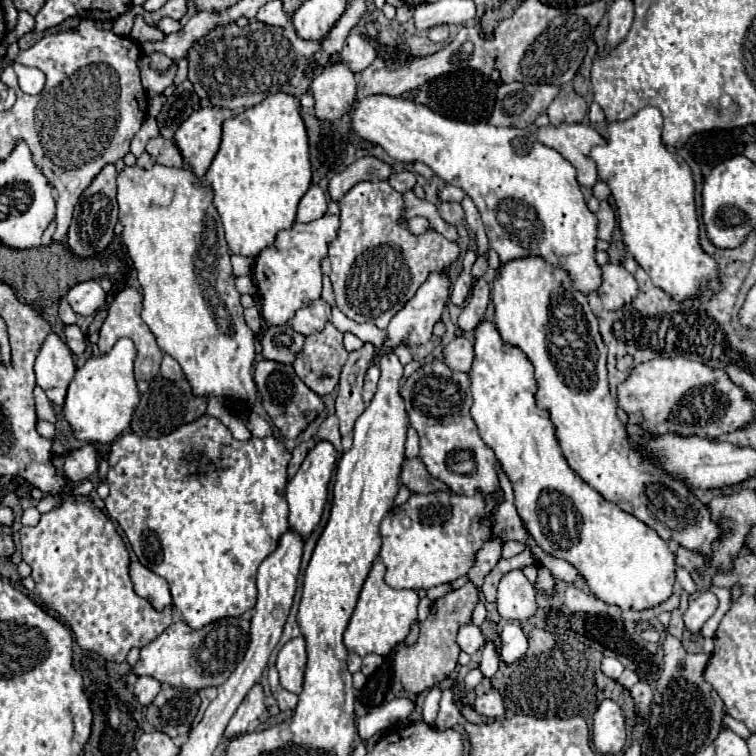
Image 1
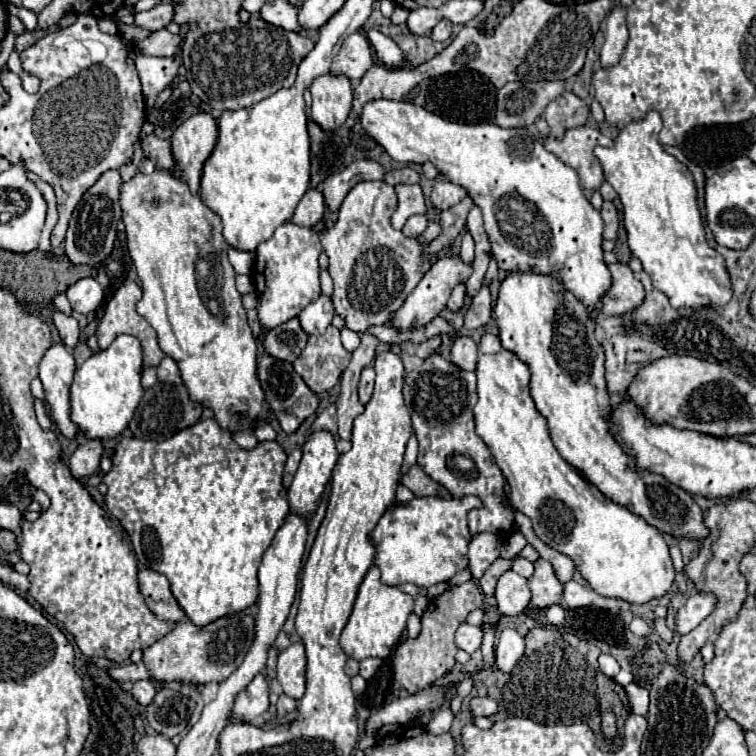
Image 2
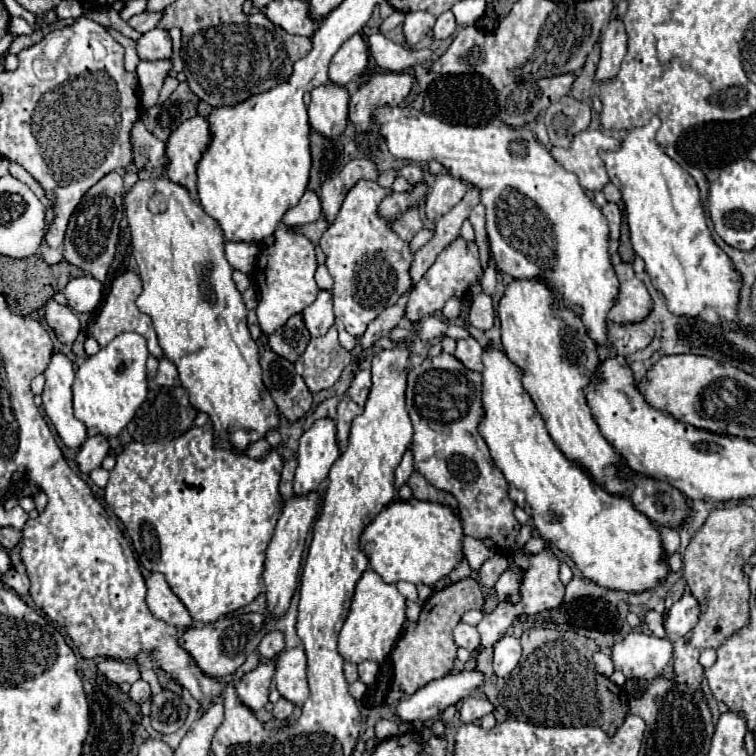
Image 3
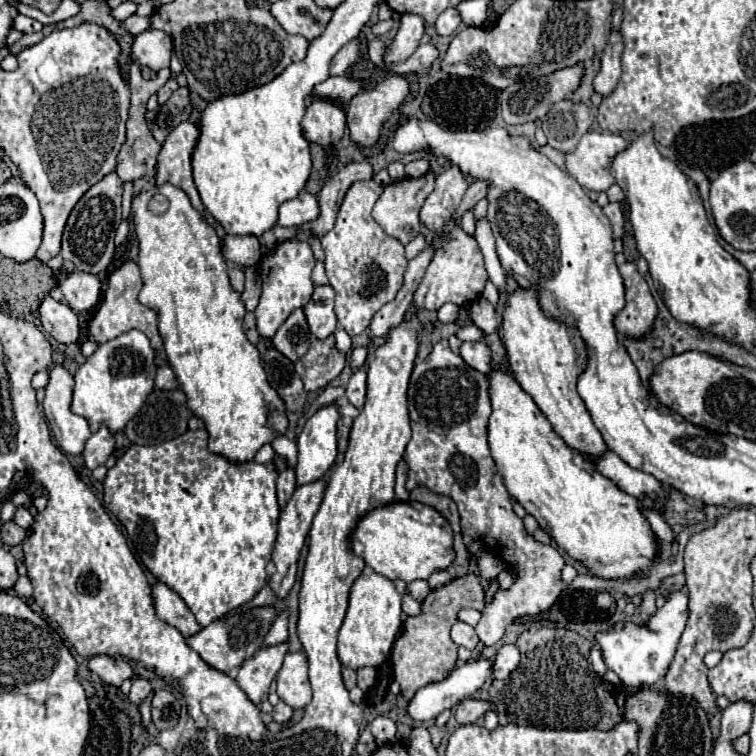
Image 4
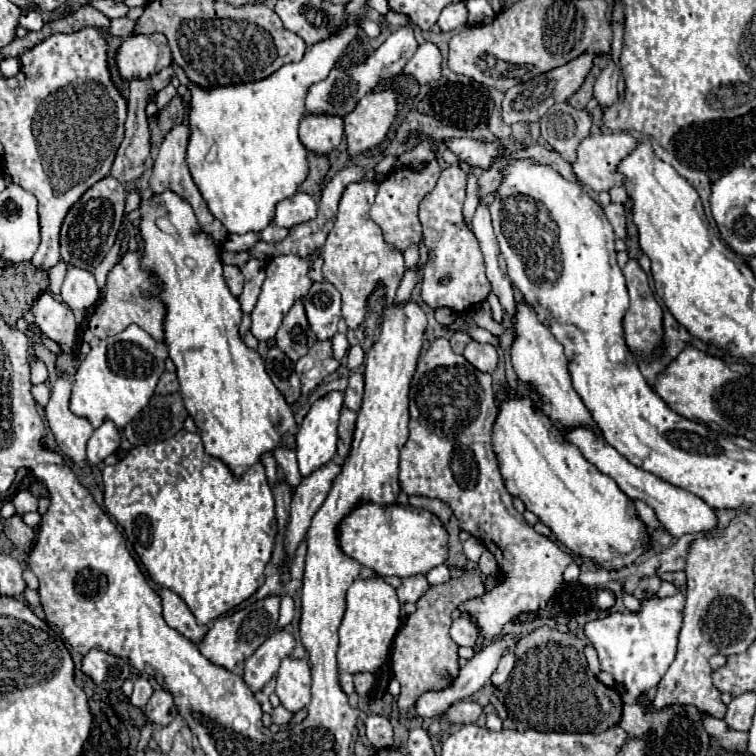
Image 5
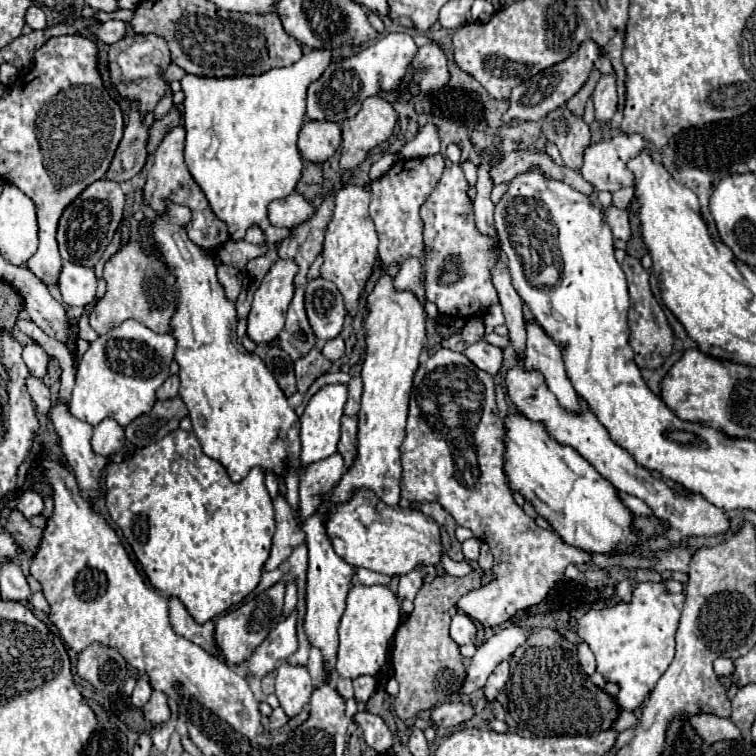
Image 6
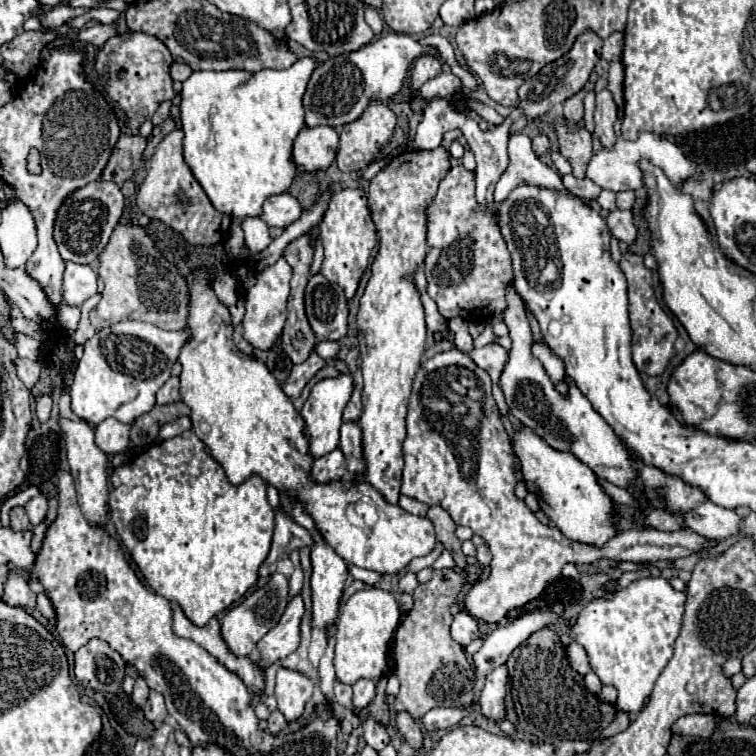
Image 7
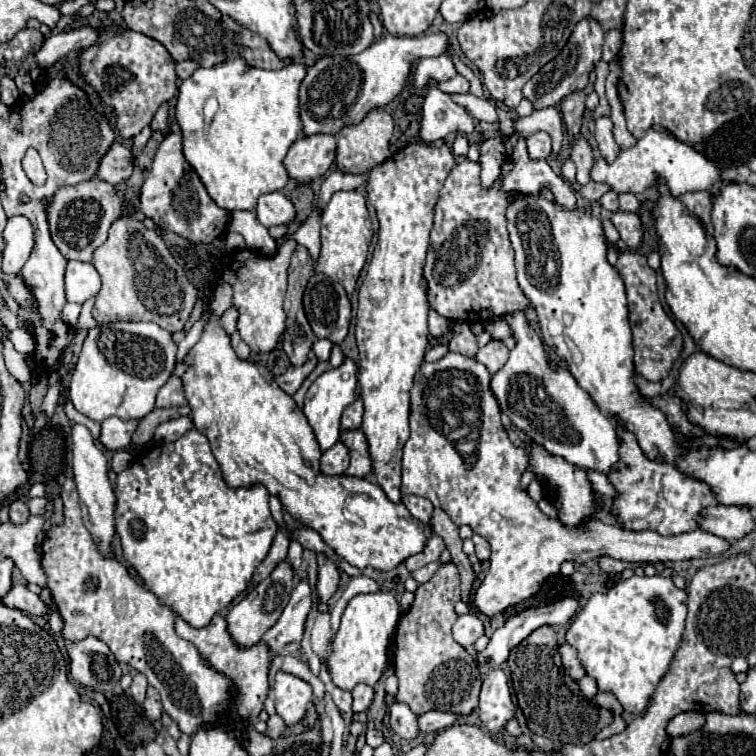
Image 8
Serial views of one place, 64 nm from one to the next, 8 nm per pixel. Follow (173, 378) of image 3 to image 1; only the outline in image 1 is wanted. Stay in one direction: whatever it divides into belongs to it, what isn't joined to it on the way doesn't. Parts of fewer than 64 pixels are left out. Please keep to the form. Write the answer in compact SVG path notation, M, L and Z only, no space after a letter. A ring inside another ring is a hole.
M164 354L164 358L162 358L160 374L162 374L164 378L172 380L172 382L176 382L176 380L182 380L182 378L184 378L184 374L182 374L182 368L178 366L178 362L176 362L172 356L168 356L168 354Z

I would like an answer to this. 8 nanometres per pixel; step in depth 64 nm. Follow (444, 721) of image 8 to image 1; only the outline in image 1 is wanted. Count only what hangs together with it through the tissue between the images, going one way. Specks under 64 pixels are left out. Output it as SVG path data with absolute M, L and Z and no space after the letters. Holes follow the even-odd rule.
M490 690L484 696L474 700L474 710L486 718L498 718L504 714L504 700L502 700L500 692Z

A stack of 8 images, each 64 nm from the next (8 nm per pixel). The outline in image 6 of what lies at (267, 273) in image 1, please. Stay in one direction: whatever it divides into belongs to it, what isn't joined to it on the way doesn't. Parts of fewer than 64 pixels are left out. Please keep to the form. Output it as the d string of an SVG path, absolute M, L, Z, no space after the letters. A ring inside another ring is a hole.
M280 258L268 270L268 274L262 278L260 286L254 292L252 308L250 308L250 314L248 314L248 338L252 342L256 342L256 344L268 344L274 338L278 338L278 334L280 334L280 330L284 326L288 304L290 304L290 300L294 296L294 284L292 284L292 280L294 280L296 272L298 272L298 266L294 266L294 262Z

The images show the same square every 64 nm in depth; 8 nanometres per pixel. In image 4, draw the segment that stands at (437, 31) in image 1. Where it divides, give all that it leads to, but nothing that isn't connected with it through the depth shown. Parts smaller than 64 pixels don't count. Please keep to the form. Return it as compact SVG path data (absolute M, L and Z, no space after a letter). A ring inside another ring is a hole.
M446 8L436 20L436 30L438 30L440 36L450 36L458 30L460 24L462 24L462 18L460 18L458 10L456 8Z

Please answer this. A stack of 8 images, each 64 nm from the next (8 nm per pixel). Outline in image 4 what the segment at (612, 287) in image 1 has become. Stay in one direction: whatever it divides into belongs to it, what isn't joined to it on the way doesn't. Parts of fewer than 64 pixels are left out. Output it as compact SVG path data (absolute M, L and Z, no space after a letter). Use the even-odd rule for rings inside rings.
M634 262L620 266L620 274L626 286L626 306L616 318L616 330L626 338L640 340L652 330L658 308L644 276L638 272Z

